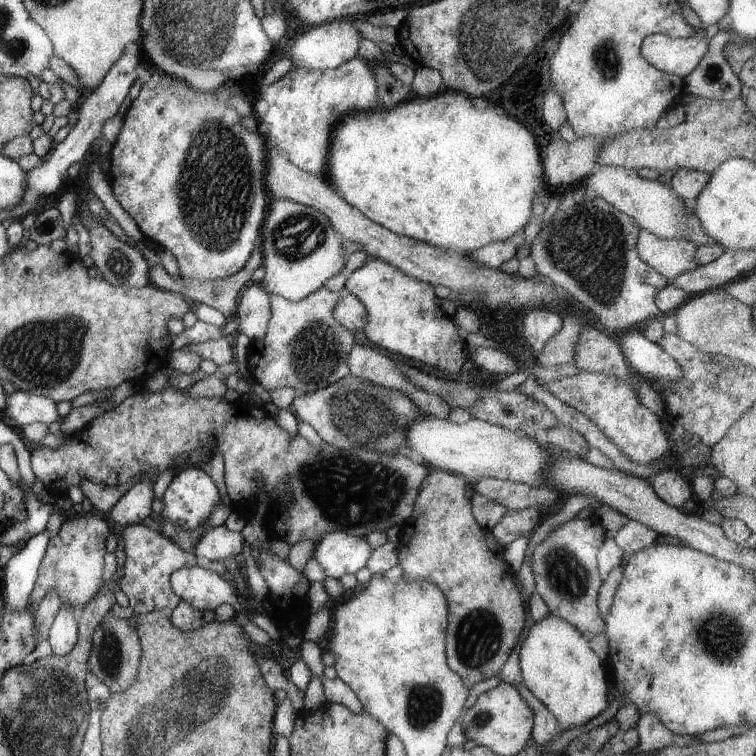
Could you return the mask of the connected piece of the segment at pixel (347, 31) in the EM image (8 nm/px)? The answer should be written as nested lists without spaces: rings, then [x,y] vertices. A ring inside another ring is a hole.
[[[333,20],[323,26],[311,28],[301,36],[293,36],[291,48],[285,48],[285,58],[291,62],[291,68],[301,70],[335,70],[351,58],[357,58],[357,48],[361,42],[359,30],[349,20]]]

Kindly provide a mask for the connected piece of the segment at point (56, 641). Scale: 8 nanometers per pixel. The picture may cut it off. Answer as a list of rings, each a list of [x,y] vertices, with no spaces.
[[[61,604],[61,608],[57,610],[53,624],[49,626],[47,632],[47,642],[51,646],[51,654],[55,654],[55,658],[65,656],[67,652],[71,652],[71,648],[75,648],[77,642],[77,612],[71,606]]]

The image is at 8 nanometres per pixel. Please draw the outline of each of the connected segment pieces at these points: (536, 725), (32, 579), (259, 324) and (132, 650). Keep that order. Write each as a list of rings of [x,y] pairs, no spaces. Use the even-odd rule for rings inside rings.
[[[521,684],[521,686],[515,686],[519,696],[523,698],[523,702],[527,702],[527,706],[531,708],[533,712],[533,730],[531,730],[531,740],[537,748],[543,748],[547,742],[551,742],[553,738],[559,736],[561,728],[559,724],[555,722],[555,718],[547,712],[547,708],[543,708],[543,704],[539,704],[533,694]]]
[[[43,528],[37,536],[29,538],[17,554],[13,554],[7,560],[5,568],[1,570],[5,584],[5,592],[1,598],[5,608],[19,610],[29,606],[29,598],[37,582],[39,564],[45,556],[47,542],[49,542],[49,534]]]
[[[249,284],[239,292],[239,300],[235,306],[235,316],[239,320],[239,334],[245,334],[251,340],[263,340],[267,332],[267,322],[271,318],[267,292],[259,284]]]
[[[109,612],[101,620],[101,624],[93,630],[93,636],[91,636],[89,668],[91,668],[91,674],[99,680],[99,684],[103,684],[109,690],[109,694],[123,692],[137,678],[137,666],[139,666],[141,648],[139,648],[137,630],[131,624],[133,624],[131,620],[115,618]]]

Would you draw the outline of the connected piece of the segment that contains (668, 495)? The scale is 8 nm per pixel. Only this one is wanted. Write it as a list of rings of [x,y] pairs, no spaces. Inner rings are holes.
[[[667,468],[657,472],[657,476],[651,480],[651,488],[661,502],[677,510],[687,498],[691,498],[691,492],[693,492],[689,490],[689,484],[677,472],[667,470]]]

